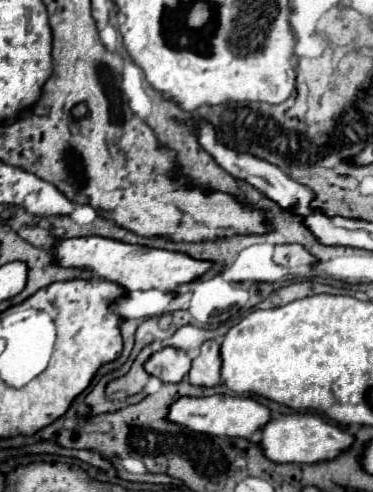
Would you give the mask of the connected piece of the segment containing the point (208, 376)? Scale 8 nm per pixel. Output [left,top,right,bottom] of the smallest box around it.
[188,340,220,386]

